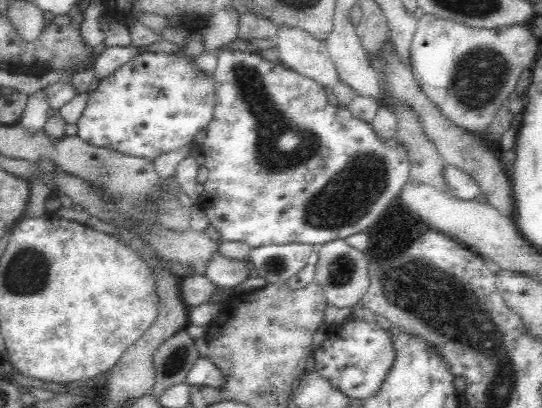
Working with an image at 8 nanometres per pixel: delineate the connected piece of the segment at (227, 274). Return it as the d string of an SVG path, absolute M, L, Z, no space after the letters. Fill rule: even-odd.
M215 252L205 268L205 277L214 285L223 289L234 289L249 278L249 263L246 260L229 258Z

